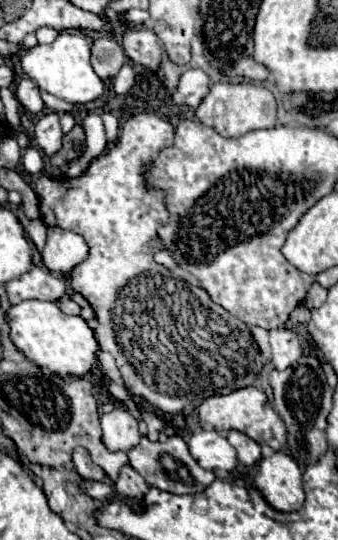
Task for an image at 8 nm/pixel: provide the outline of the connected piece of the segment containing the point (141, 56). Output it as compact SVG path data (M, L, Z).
M149 28L127 30L123 34L123 48L125 48L125 54L133 62L137 62L137 64L141 64L153 72L157 72L161 62L163 62L165 50L161 46L161 40Z

